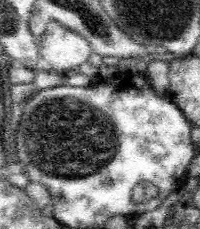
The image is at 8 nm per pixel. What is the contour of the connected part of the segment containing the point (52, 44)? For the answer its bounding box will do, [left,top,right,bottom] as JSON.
[38,20,92,72]

